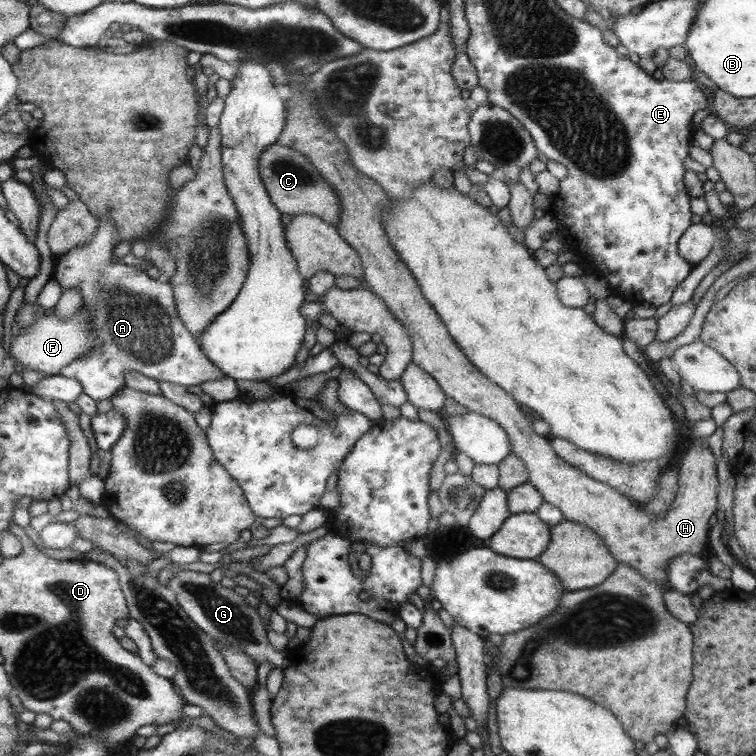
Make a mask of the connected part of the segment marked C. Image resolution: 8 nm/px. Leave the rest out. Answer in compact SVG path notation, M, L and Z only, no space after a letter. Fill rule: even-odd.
M274 143L262 151L257 167L261 183L280 214L288 214L291 217L301 214L317 215L317 218L324 219L326 223L337 224L340 214L339 199L329 182L313 169L313 165L308 162L305 155Z

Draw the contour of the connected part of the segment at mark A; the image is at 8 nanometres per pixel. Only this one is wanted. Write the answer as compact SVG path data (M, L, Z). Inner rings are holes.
M103 217L98 220L93 238L83 241L81 245L59 255L57 263L51 272L51 279L57 281L62 289L75 288L81 295L82 306L87 310L87 324L93 328L97 349L87 351L85 355L73 359L69 365L61 369L60 375L77 379L83 387L83 393L95 401L107 400L117 390L124 386L125 372L137 372L154 381L169 382L182 387L198 385L209 380L221 379L223 375L213 365L200 345L193 338L191 332L181 322L176 310L176 299L172 294L172 287L164 279L151 279L143 270L135 265L120 264L113 255L113 248L118 243L115 225Z

